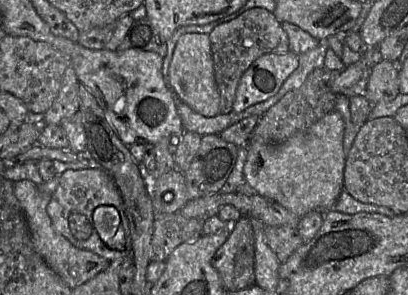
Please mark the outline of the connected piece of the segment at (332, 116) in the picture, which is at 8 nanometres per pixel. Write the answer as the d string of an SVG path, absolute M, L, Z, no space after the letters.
M333 110L280 144L248 145L243 170L245 181L256 194L281 205L300 218L311 211L324 213L331 210L344 190L344 130L345 123L341 115Z

